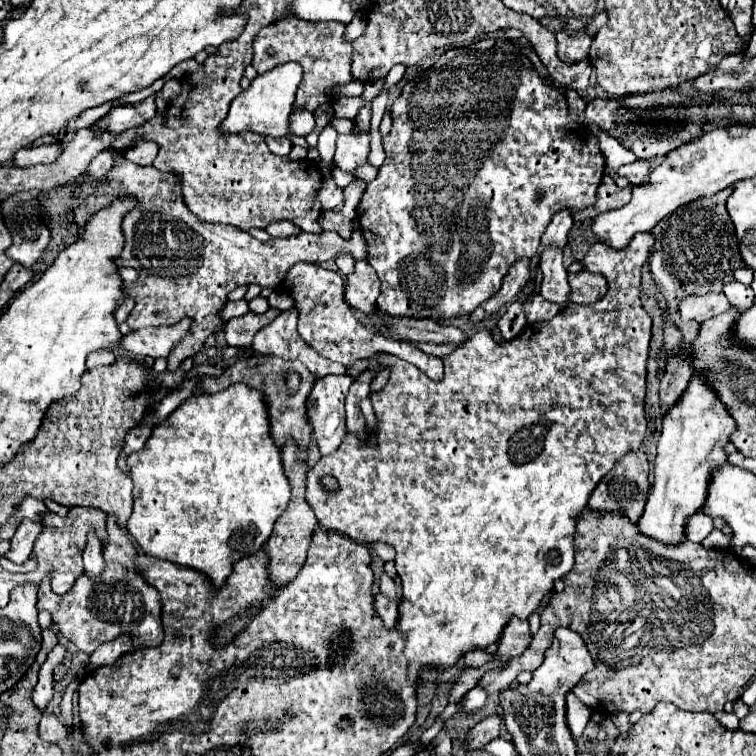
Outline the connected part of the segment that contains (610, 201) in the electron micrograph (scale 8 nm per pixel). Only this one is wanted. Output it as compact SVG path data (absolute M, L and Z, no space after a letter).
M604 176L600 180L600 186L596 190L596 204L594 206L588 206L580 212L574 214L574 220L582 222L582 220L588 220L588 218L594 218L606 210L614 210L614 208L622 208L624 204L628 204L632 198L632 188L618 188L610 176Z

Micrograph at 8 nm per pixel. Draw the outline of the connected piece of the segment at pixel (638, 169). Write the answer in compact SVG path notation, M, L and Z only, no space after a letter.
M638 160L634 164L626 164L626 166L620 166L616 170L618 176L626 178L630 182L630 186L638 186L644 182L644 178L648 176L648 162L646 160Z

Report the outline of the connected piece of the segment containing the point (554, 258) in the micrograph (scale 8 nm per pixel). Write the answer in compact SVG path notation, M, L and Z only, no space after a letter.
M546 246L546 250L540 254L540 268L544 272L540 294L546 300L562 304L570 292L566 282L568 272L562 264L562 250L558 246Z

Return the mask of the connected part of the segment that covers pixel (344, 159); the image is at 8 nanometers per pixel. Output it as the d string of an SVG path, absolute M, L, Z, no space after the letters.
M340 134L338 136L338 148L334 154L334 162L340 170L354 174L354 170L362 164L366 164L366 156L368 156L368 144L370 144L370 136L368 134Z

